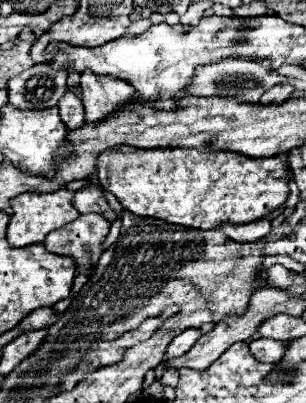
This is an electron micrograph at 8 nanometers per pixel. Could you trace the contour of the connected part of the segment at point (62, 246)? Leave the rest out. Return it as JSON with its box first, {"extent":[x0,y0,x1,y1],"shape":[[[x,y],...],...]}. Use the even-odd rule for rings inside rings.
{"extent":[44,213,110,271],"shape":[[[96,213],[80,215],[76,221],[66,223],[60,231],[52,231],[44,239],[44,247],[56,255],[68,255],[76,261],[78,271],[92,269],[102,255],[102,239],[108,235],[110,223]]]}

